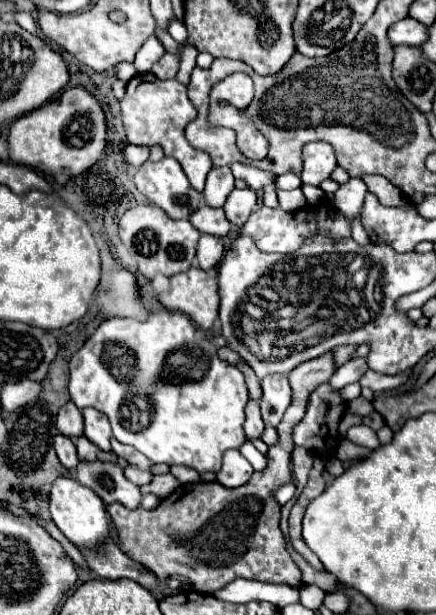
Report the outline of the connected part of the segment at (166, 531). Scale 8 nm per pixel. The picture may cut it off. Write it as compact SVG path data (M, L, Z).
M328 352L326 356L298 364L298 368L288 374L292 404L276 428L278 442L274 444L274 450L270 448L268 452L268 468L264 472L254 472L244 486L226 488L218 482L196 482L180 486L154 510L130 510L118 502L106 506L108 514L112 512L120 550L158 578L164 596L170 592L166 584L170 576L188 578L198 592L216 592L236 578L288 586L302 584L300 568L290 558L286 540L278 526L280 508L274 502L272 492L280 484L292 480L290 456L296 446L292 430L304 418L310 394L320 384L328 382L334 370L332 352Z

